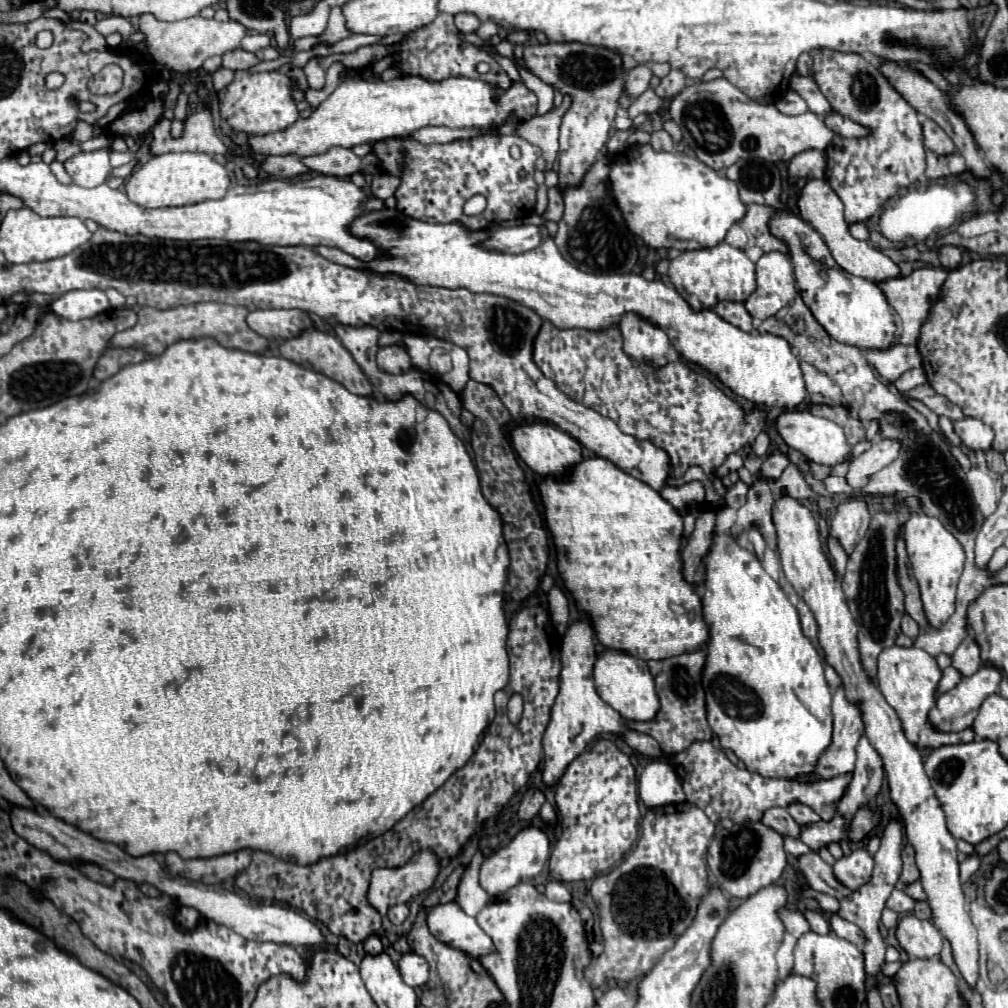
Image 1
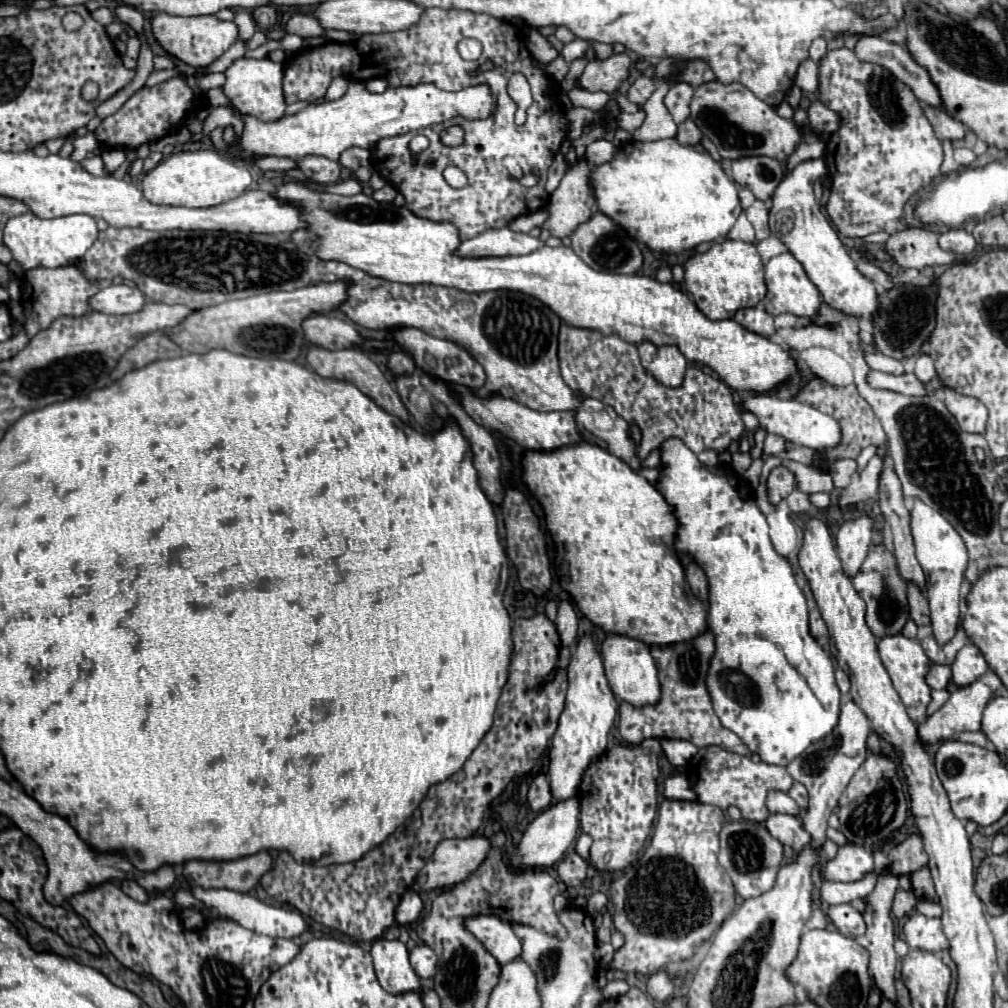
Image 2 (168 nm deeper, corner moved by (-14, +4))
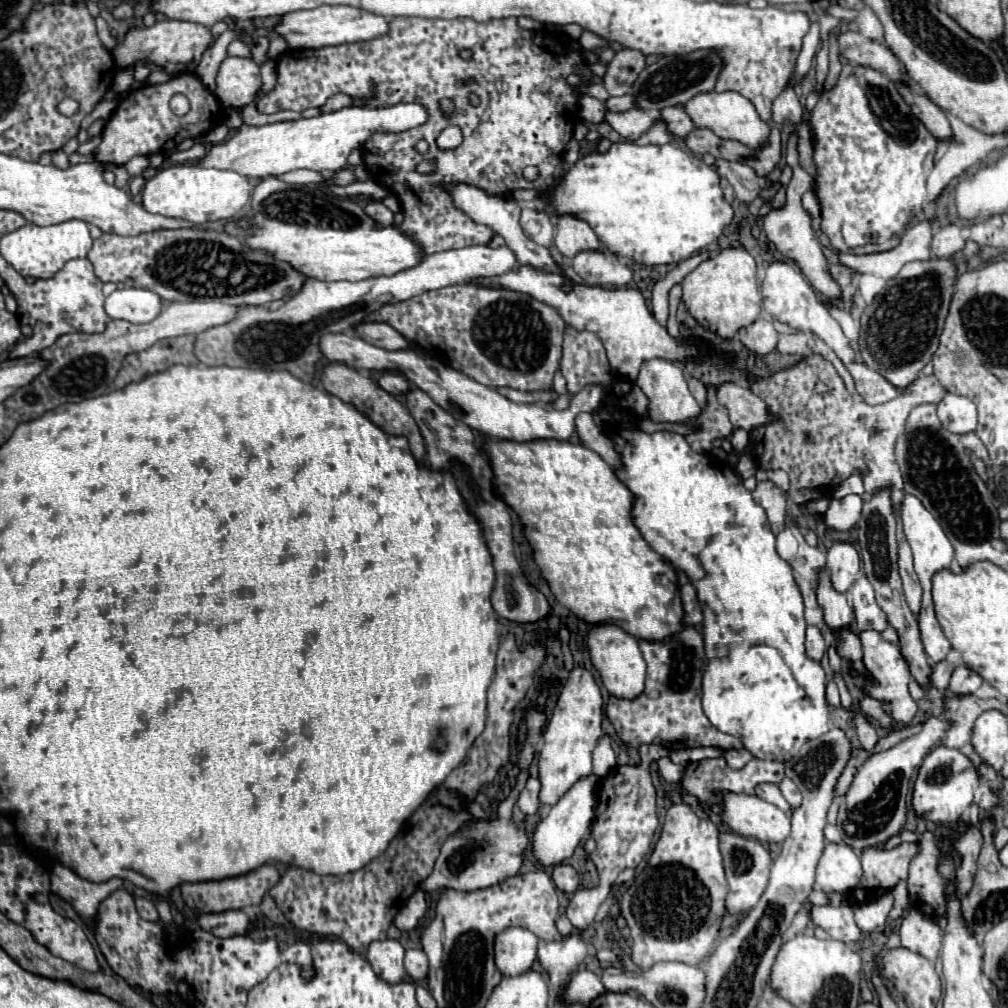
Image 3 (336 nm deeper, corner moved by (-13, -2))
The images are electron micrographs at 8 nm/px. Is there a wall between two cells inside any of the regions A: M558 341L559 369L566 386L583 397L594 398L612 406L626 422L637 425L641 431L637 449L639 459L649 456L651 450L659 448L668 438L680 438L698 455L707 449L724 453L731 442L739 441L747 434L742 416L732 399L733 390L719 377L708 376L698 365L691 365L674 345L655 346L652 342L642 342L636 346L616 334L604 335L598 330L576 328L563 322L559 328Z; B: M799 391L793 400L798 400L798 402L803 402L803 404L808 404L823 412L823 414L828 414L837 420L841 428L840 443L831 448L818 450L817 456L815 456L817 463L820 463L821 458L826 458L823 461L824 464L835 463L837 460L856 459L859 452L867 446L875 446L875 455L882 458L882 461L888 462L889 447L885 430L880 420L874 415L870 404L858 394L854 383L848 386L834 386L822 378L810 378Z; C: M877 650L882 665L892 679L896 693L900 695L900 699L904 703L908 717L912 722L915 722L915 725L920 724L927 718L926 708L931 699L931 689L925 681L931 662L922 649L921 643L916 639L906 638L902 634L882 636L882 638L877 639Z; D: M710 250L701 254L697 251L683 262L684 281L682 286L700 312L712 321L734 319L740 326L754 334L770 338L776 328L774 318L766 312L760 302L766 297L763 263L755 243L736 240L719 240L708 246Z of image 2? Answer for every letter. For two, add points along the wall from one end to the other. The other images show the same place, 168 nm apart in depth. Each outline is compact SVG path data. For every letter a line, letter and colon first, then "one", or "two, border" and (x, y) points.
A: two, border (636, 346), (641, 366), (647, 373), (668, 387), (680, 385), (687, 368), (691, 365)
B: one
C: one
D: two, border (759, 302), (752, 307), (739, 309), (733, 318)

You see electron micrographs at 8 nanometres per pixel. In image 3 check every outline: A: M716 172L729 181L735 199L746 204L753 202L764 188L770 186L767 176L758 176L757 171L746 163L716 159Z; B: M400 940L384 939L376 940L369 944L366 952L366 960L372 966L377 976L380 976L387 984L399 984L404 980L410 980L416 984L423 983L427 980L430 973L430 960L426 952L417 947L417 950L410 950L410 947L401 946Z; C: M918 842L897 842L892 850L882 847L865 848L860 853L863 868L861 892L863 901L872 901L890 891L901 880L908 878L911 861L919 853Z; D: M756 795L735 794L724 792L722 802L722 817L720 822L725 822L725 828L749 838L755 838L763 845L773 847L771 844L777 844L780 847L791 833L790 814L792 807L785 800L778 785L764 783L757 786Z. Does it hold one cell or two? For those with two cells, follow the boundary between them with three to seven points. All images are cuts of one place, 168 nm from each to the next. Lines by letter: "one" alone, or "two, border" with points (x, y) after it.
A: one
B: two, border (406, 948), (403, 954), (403, 964), (407, 979)
C: one
D: two, border (756, 795), (764, 801), (773, 803), (789, 815)

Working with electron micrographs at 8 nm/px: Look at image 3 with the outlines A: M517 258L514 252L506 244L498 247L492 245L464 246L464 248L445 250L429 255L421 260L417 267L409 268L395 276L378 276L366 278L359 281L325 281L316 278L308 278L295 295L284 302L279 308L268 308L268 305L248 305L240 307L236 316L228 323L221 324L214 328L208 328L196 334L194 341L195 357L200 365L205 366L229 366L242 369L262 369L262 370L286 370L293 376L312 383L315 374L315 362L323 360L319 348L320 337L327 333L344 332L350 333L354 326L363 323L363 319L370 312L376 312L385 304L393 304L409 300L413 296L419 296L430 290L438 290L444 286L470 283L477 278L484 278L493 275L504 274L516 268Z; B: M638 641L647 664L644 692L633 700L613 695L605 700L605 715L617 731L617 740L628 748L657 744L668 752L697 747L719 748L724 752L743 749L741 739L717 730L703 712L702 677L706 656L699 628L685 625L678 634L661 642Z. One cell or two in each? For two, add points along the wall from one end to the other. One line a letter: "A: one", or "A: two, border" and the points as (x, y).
A: one
B: one

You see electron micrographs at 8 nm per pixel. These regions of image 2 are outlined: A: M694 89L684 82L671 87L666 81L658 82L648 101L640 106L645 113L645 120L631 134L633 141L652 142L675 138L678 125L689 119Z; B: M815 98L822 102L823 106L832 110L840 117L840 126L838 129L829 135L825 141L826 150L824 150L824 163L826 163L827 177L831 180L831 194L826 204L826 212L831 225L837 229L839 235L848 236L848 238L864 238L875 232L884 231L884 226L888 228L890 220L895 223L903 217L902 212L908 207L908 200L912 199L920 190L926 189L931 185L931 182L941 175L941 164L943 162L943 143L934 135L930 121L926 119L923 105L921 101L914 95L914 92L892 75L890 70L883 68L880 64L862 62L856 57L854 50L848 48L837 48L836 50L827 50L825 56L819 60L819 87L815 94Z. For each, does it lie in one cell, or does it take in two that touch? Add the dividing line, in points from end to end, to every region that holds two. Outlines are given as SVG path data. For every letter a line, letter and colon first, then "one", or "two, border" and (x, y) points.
A: two, border (671, 87), (664, 96), (664, 104), (677, 125)
B: one

